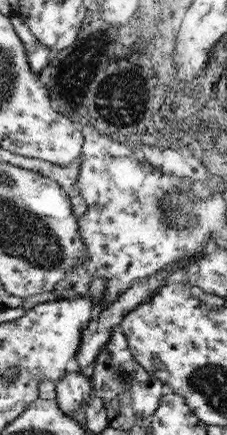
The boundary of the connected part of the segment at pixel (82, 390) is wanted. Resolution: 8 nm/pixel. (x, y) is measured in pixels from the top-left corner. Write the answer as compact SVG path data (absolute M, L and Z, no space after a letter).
M76 372L65 373L63 377L55 383L55 402L58 407L71 416L76 413L76 409L83 403L86 397L94 393L94 387L90 384L89 378Z

